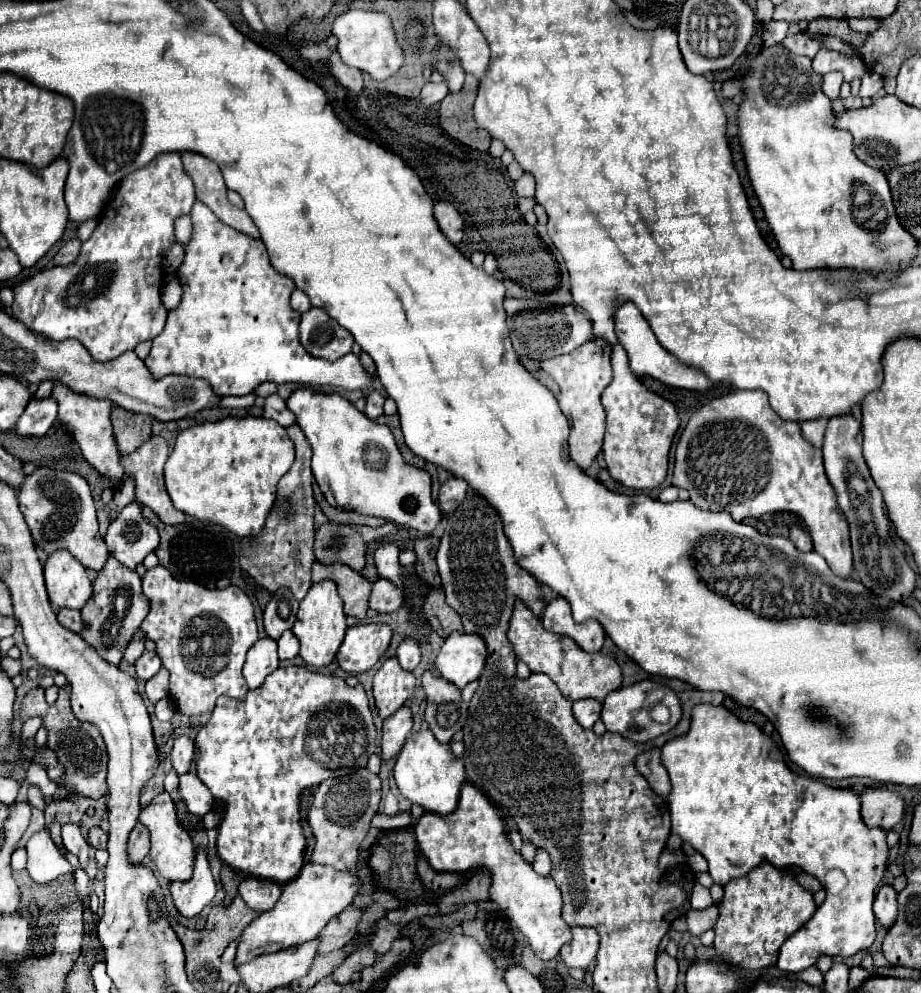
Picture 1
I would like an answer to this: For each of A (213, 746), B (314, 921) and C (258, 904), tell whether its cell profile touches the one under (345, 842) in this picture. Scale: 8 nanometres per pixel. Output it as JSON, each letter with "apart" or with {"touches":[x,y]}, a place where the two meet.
{"A":{"touches":[339,776]},"B":{"touches":[331,867]},"C":"apart"}

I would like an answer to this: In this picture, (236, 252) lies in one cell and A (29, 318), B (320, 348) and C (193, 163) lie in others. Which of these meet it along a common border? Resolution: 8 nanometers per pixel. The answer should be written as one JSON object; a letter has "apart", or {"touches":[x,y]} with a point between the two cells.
{"A":{"touches":[163,327]},"B":{"touches":[311,353]},"C":{"touches":[224,222]}}

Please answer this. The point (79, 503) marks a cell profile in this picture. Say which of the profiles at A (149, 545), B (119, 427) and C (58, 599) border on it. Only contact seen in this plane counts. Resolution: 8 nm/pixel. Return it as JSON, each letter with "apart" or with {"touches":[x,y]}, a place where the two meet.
{"A":{"touches":[106,545]},"B":"apart","C":{"touches":[72,555]}}

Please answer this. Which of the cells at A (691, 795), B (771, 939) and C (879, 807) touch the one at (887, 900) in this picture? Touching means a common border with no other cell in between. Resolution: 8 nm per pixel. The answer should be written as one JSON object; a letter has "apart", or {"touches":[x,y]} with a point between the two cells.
{"A":{"touches":[873,902]},"B":"apart","C":"apart"}

